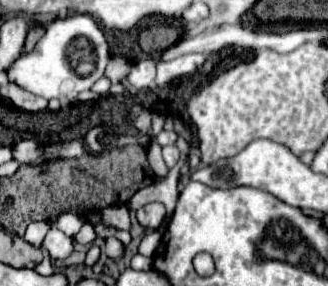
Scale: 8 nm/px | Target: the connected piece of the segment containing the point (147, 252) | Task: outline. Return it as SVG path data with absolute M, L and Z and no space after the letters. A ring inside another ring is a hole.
M149 231L149 233L143 237L141 245L139 245L139 253L145 255L145 257L153 257L159 241L161 241L161 233L159 233L159 231Z

